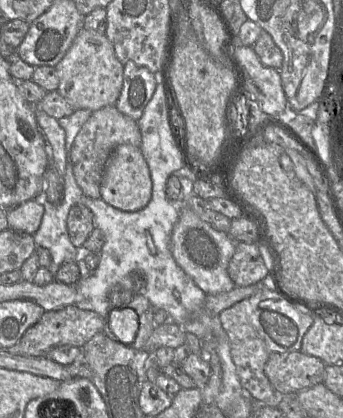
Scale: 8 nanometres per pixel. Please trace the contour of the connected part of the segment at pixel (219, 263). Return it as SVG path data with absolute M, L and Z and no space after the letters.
M178 171L173 174L180 181L181 192L178 201L174 202L179 209L179 218L171 234L172 255L176 263L206 295L229 292L235 287L228 274L228 264L235 252L236 243L228 233L213 229L187 206L188 200L194 195L194 181L180 175Z

